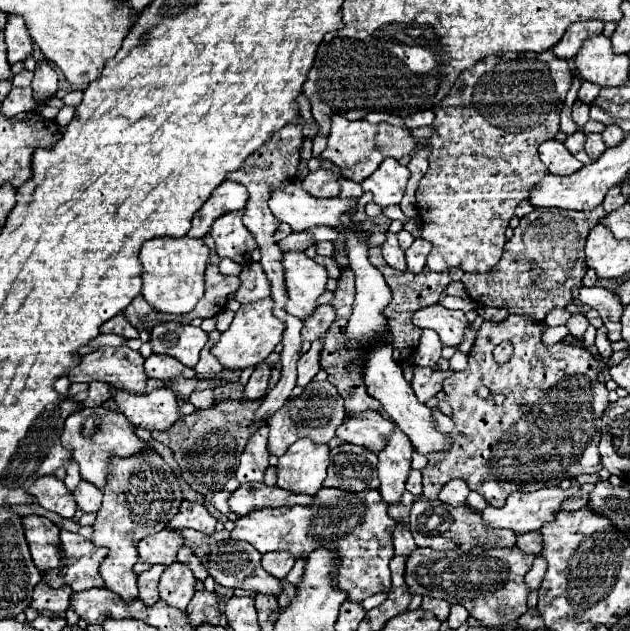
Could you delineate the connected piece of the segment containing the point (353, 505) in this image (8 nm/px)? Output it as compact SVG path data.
M321 488L321 492L315 494L313 506L291 506L291 508L263 508L253 510L247 516L241 516L235 520L235 528L231 532L233 540L245 540L253 544L261 554L269 550L287 550L295 558L301 554L303 558L309 556L315 548L333 548L339 554L339 574L337 584L341 590L347 592L349 600L365 600L367 596L373 596L377 592L389 592L391 590L391 574L389 574L389 562L393 558L393 528L395 520L387 514L387 504L383 502L381 494L377 490L373 492L345 492L337 488Z

